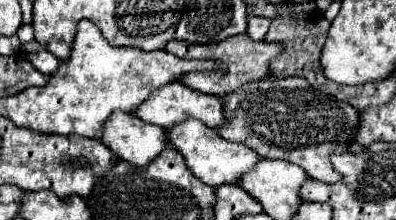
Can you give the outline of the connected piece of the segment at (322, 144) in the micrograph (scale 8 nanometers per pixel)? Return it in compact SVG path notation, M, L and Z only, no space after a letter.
M266 77L262 81L246 83L240 89L228 93L222 97L222 107L224 107L224 117L226 121L218 127L220 137L236 143L244 143L246 147L254 149L260 157L266 159L284 159L290 163L300 165L308 177L324 181L324 183L334 183L340 179L340 175L332 169L330 165L330 153L346 153L348 145L354 141L354 133L358 131L358 111L322 91L316 91L308 85L306 79L302 77Z

